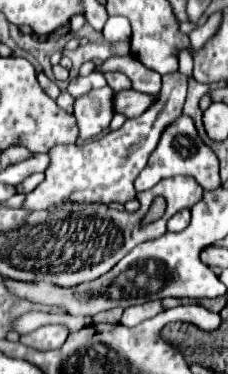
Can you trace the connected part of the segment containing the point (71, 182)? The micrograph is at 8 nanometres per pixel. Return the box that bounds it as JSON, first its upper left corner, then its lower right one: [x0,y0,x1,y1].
[26,71,188,209]

